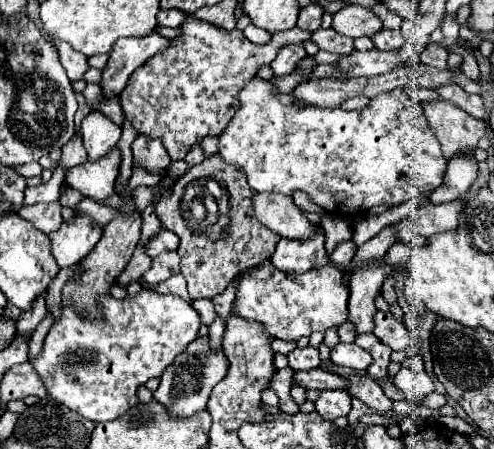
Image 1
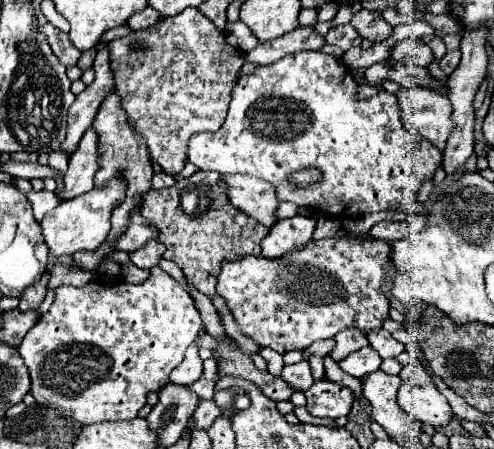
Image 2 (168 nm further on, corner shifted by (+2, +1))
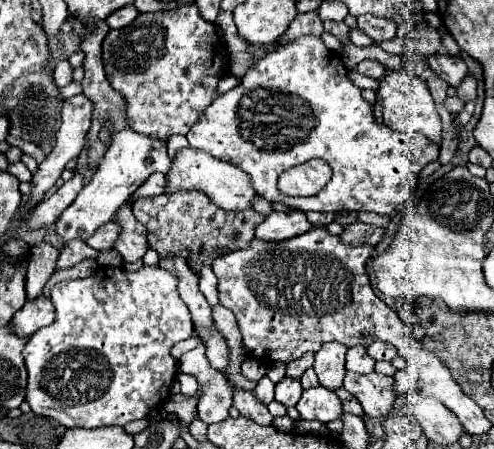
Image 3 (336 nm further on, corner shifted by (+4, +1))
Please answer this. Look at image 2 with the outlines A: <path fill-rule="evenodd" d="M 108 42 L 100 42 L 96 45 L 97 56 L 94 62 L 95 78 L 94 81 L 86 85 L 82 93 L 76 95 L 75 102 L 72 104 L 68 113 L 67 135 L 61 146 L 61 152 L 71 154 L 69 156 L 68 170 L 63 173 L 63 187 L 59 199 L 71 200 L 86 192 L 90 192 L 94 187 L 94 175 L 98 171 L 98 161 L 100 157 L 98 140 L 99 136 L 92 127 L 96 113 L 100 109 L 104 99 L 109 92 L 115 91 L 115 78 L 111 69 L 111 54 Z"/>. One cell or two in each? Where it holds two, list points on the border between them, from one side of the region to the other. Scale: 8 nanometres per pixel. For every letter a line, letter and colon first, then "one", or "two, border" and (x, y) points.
A: two, border (91, 127), (82, 134), (76, 148), (70, 153)

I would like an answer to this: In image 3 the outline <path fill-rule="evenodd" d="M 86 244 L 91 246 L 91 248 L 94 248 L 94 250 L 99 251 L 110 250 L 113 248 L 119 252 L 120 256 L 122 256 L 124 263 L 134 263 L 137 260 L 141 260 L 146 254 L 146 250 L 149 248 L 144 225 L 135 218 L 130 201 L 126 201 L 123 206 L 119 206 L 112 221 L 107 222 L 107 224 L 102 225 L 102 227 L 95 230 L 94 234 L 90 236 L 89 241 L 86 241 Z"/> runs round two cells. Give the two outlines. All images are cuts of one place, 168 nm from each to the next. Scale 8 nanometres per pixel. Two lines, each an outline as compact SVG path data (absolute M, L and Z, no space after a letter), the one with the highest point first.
M126 201L123 206L118 207L112 221L119 223L121 227L121 234L118 235L117 241L114 242L113 249L119 252L124 263L134 263L141 260L149 245L144 225L135 218L130 201Z
M110 221L95 230L94 234L90 236L89 241L86 241L86 244L94 248L94 250L110 250L113 248L114 242L117 241L120 234L121 227L119 223Z

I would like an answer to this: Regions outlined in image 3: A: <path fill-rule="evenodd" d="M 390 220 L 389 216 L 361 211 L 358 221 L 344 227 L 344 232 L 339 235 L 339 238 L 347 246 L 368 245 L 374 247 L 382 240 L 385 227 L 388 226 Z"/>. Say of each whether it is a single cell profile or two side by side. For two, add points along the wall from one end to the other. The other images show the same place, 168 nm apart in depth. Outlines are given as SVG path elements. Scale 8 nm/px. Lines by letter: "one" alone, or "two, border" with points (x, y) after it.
A: two, border (358, 221), (361, 220), (384, 228)

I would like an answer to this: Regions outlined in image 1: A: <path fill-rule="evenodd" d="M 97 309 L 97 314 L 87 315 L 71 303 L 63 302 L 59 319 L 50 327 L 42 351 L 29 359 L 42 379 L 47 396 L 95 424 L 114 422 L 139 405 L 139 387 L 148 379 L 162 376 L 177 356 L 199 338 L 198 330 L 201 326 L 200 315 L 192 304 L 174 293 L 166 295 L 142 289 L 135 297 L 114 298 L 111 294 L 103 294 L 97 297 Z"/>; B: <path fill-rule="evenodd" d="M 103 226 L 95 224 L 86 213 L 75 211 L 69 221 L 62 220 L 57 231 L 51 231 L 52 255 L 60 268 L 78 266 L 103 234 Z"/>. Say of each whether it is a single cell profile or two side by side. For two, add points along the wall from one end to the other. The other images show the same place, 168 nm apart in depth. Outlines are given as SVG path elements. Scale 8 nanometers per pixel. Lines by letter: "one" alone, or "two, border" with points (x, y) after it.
A: one
B: one

